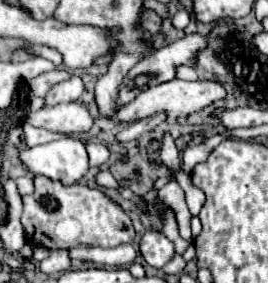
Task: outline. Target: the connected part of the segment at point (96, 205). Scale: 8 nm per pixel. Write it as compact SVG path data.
M41 175L35 177L35 191L23 197L23 217L27 241L47 249L73 249L73 247L117 247L133 243L135 229L129 215L101 189L87 185L63 187Z

